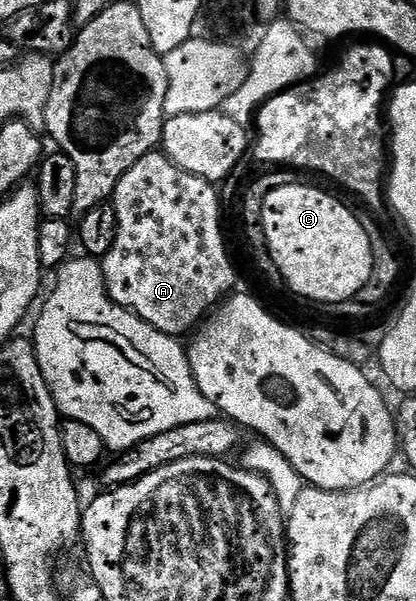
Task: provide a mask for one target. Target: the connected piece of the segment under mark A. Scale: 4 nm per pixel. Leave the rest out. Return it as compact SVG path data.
M154 150L139 158L139 162L135 162L135 166L131 166L131 170L127 170L127 174L119 178L119 186L115 186L113 191L111 203L115 206L115 218L119 218L119 230L115 230L115 246L111 246L111 250L107 250L107 254L100 257L105 289L109 291L109 297L114 304L128 308L140 320L155 326L155 330L168 336L181 338L184 337L184 332L192 333L236 289L233 287L237 284L237 272L233 269L233 260L229 257L228 246L225 245L225 232L221 229L221 200L213 188L216 187L210 181L183 170L171 157L165 155L164 151Z

